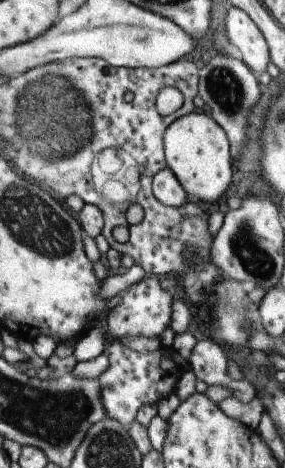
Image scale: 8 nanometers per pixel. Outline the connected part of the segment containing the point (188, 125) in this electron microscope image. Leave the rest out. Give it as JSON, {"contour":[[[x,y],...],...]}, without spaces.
{"contour":[[[196,110],[175,120],[165,134],[165,150],[168,167],[180,179],[190,200],[200,204],[218,202],[228,192],[234,180],[234,155],[227,131],[212,116]]]}

